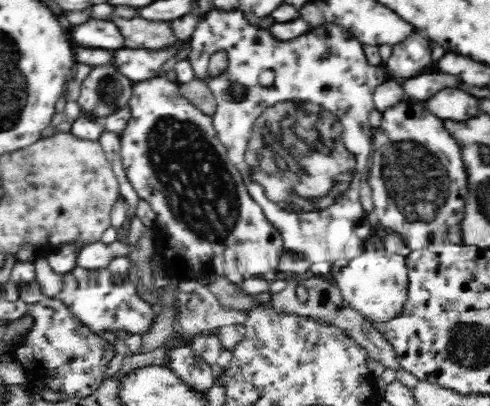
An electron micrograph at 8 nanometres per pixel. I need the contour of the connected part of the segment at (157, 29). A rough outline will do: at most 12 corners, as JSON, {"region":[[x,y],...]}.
{"region":[[113,22],[129,49],[160,50],[178,40],[169,22]]}

